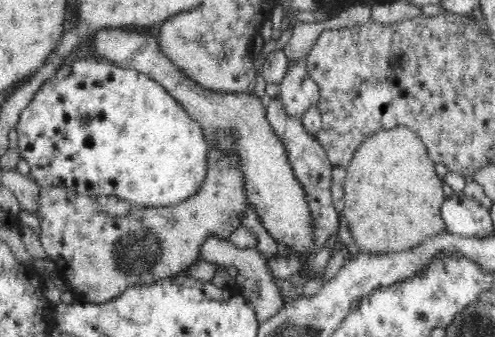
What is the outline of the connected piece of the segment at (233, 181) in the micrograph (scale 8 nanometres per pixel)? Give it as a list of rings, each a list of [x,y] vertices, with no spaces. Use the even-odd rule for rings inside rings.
[[[209,142],[209,146],[210,152],[206,158],[207,171],[201,188],[199,188],[193,196],[189,196],[187,200],[173,205],[166,205],[163,207],[138,207],[132,204],[131,210],[129,210],[127,214],[109,214],[109,212],[103,208],[103,206],[105,206],[104,198],[95,199],[89,195],[79,195],[75,193],[75,191],[71,191],[67,188],[40,187],[38,209],[36,210],[36,217],[39,219],[39,226],[41,227],[41,234],[38,235],[39,240],[51,261],[56,265],[66,265],[68,267],[66,274],[57,274],[57,276],[59,276],[61,280],[67,280],[69,283],[67,290],[73,292],[76,300],[88,301],[91,304],[101,304],[102,301],[113,300],[115,296],[121,296],[131,284],[161,280],[161,278],[167,276],[172,277],[177,276],[177,274],[183,274],[191,264],[195,264],[195,262],[200,259],[199,248],[201,248],[201,244],[203,244],[204,240],[209,239],[211,236],[229,240],[231,234],[242,224],[240,215],[249,204],[244,187],[244,175],[243,172],[241,172],[241,154],[221,153],[221,150],[217,149],[216,145],[211,142]]]

